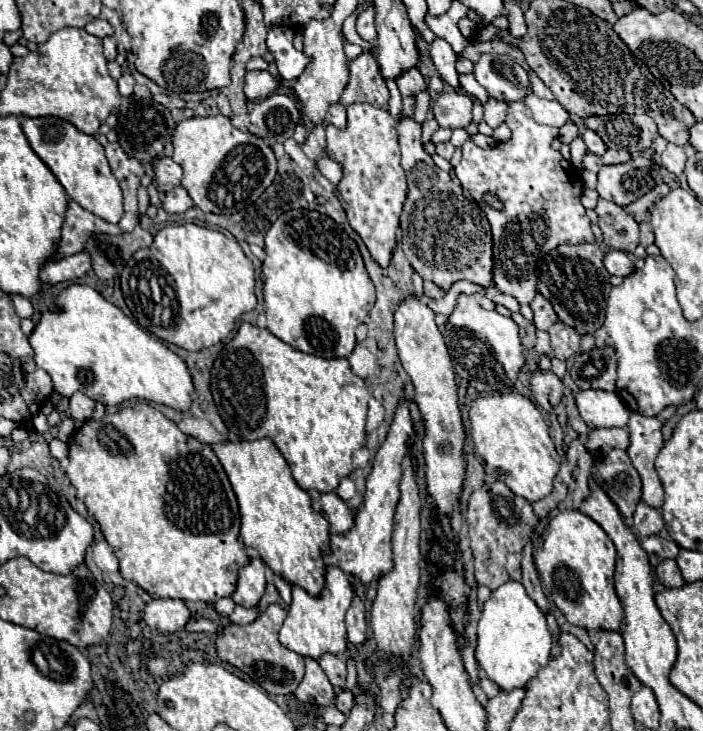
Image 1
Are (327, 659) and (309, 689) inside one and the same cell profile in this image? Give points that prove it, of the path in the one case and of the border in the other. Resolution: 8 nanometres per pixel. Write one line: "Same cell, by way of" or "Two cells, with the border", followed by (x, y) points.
Two cells, with the border (318, 661), (333, 689), (336, 690)

